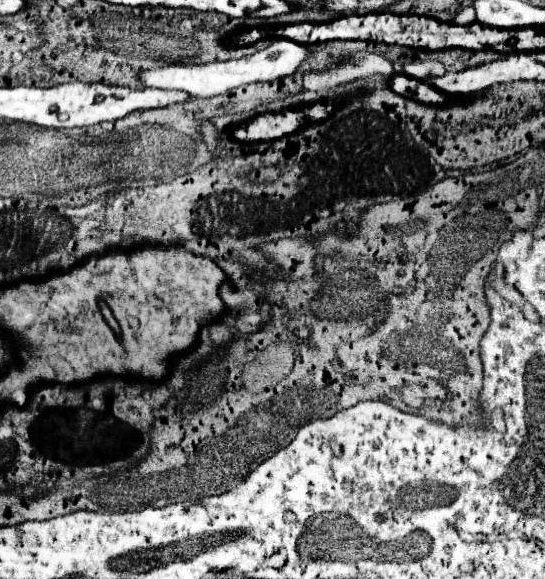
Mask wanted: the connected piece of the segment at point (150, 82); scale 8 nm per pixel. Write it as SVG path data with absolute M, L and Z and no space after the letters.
M276 39L270 47L242 57L238 61L224 61L224 63L208 63L208 65L168 65L162 69L152 69L152 71L144 71L140 75L140 79L144 81L144 85L148 87L158 87L158 89L180 89L190 93L192 97L214 97L220 93L226 93L234 87L240 85L248 85L248 83L256 83L256 81L274 81L274 79L282 79L288 75L294 75L300 67L300 63L304 63L308 57L312 55L312 47L290 41L290 39Z

